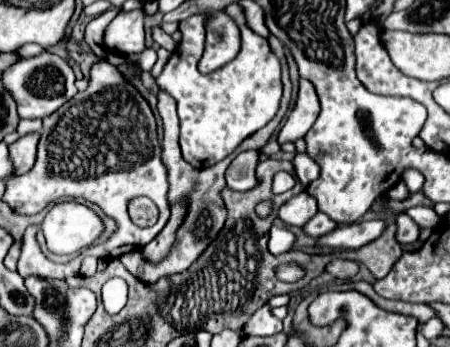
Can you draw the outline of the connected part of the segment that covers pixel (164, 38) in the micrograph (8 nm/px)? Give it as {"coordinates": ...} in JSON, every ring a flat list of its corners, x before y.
{"coordinates":[[161,24,154,25,154,27,152,27,152,39,154,39,158,45,162,45,164,49,168,49,170,53,174,53,174,51,176,51,176,47,178,46,178,43,173,40,171,35,162,31]]}

